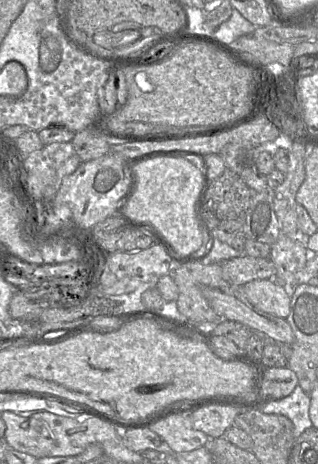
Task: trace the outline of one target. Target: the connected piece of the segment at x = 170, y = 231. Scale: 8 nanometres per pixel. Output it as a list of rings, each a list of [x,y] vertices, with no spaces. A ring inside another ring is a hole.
[[[158,156],[138,163],[133,173],[135,187],[126,205],[127,219],[155,229],[182,259],[197,258],[202,250],[197,210],[205,187],[199,168],[182,157]]]

